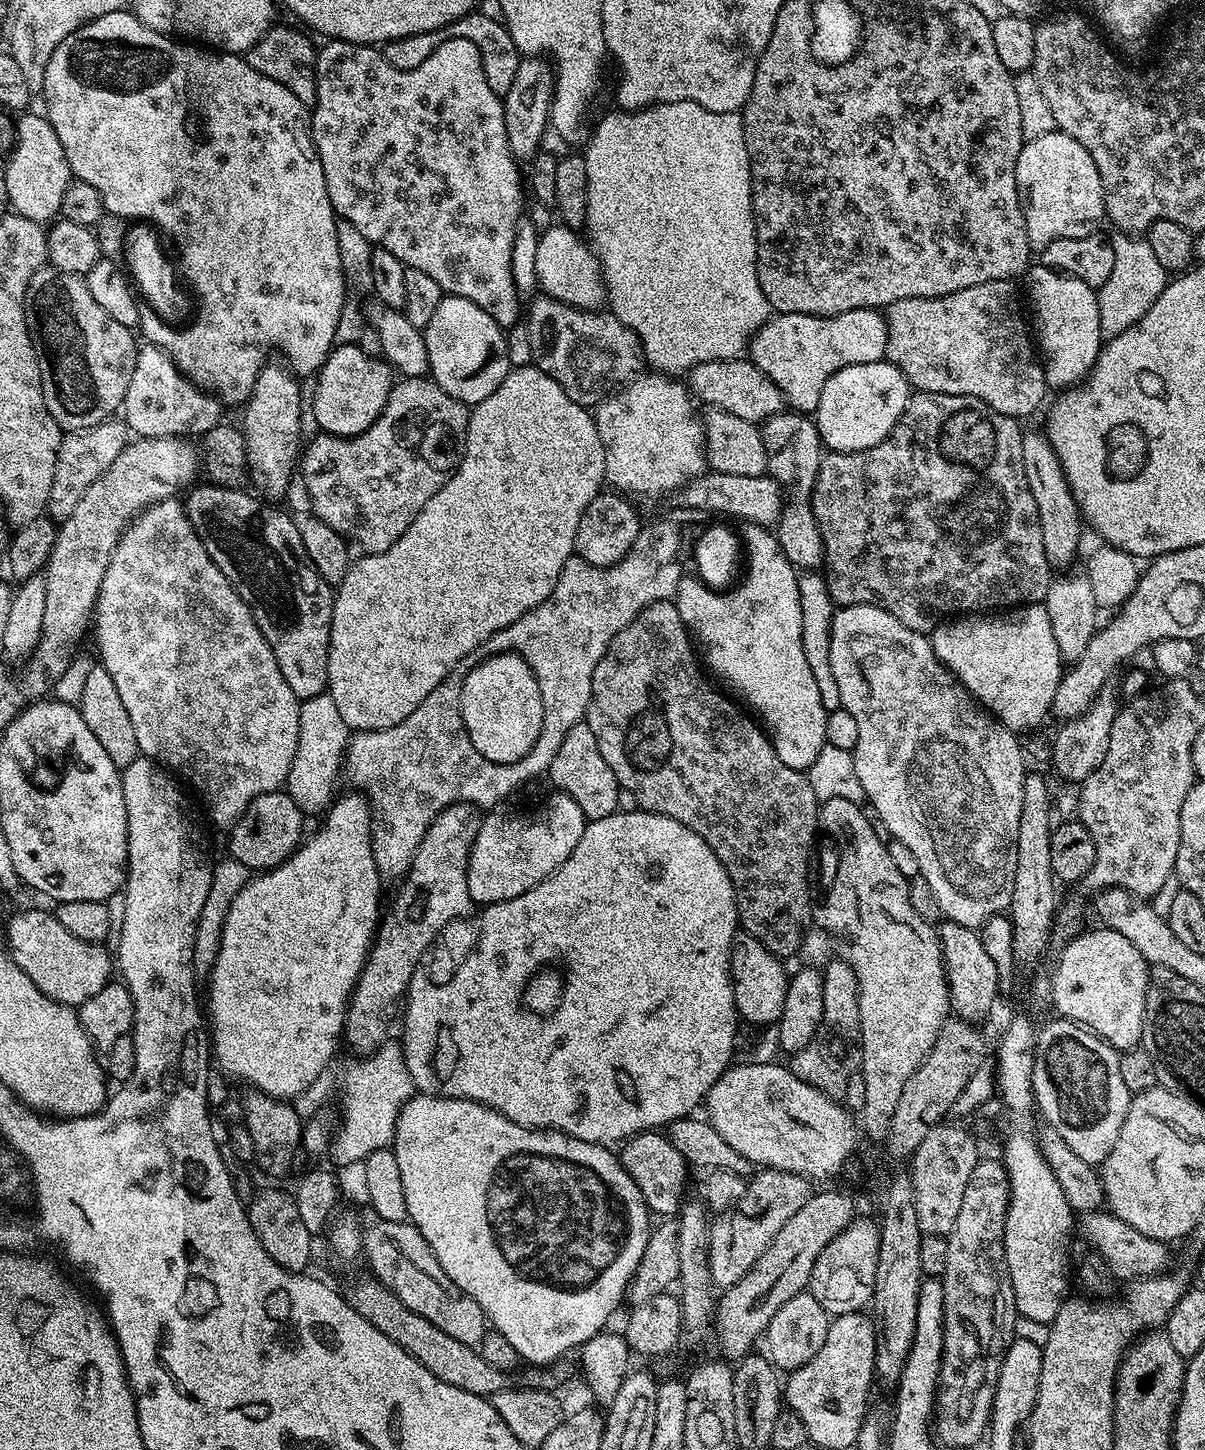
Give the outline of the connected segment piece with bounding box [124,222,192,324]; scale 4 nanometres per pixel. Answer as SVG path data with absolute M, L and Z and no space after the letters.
M146 222L133 223L124 239L124 266L145 305L155 310L163 320L176 324L183 321L180 319L189 317L192 300L187 289L183 285L178 286L180 280L177 269L164 254L158 238L159 233L153 225Z

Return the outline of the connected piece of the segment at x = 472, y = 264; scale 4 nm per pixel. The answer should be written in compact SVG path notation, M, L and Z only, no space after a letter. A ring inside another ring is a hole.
M450 38L446 42L442 42L442 46L438 46L438 50L434 50L434 54L430 54L430 58L426 58L426 62L422 62L422 66L414 66L414 70L398 70L396 67L390 66L390 62L386 62L384 53L379 47L370 44L355 44L354 42L346 42L345 40L328 40L325 45L325 48L321 47L316 54L316 67L314 69L316 77L316 103L311 109L310 119L312 121L312 141L316 147L318 158L322 162L322 174L326 178L326 194L330 194L332 209L336 211L337 217L352 222L355 229L364 238L368 239L371 245L390 250L390 254L394 254L394 258L401 260L405 268L422 270L422 274L428 275L429 278L434 278L434 282L438 282L438 286L445 294L457 296L458 298L470 298L470 302L474 302L474 306L482 306L482 310L486 310L486 314L490 314L490 318L494 318L494 322L498 322L500 328L509 330L519 325L522 320L522 304L520 308L520 296L516 293L516 276L512 273L512 251L516 248L516 227L520 224L520 211L524 208L524 180L520 177L521 165L510 150L510 142L506 138L504 101L501 96L494 94L490 82L486 82L484 55L480 53L478 46L474 46L474 42L466 42L466 38Z

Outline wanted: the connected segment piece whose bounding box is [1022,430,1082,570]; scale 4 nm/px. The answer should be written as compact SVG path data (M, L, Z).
M1043 431L1024 432L1022 438L1022 462L1026 470L1026 482L1030 486L1030 494L1034 494L1034 506L1038 506L1038 522L1042 526L1042 546L1046 550L1048 565L1053 570L1068 570L1076 560L1076 555L1080 552L1080 528L1082 529L1082 517L1080 508L1076 505L1068 479L1064 473L1064 467L1059 458L1054 454L1054 450L1048 445L1047 435Z

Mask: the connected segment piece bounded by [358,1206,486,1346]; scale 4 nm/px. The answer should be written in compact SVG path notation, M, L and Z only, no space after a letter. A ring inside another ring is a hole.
M370 1206L358 1216L360 1225L360 1247L363 1259L368 1259L372 1267L371 1275L381 1280L395 1296L402 1298L404 1306L410 1306L416 1314L422 1314L426 1322L434 1322L438 1330L458 1338L458 1342L478 1346L484 1341L486 1317L484 1311L474 1302L474 1298L465 1296L454 1282L442 1270L434 1250L422 1238L420 1231L411 1222L386 1222Z

